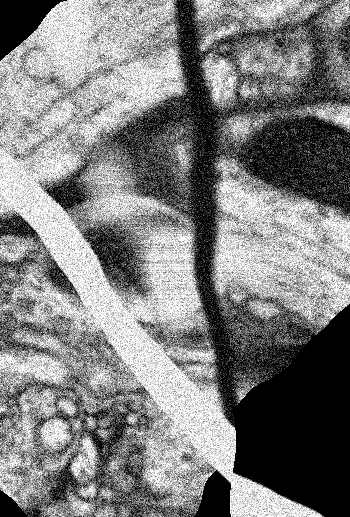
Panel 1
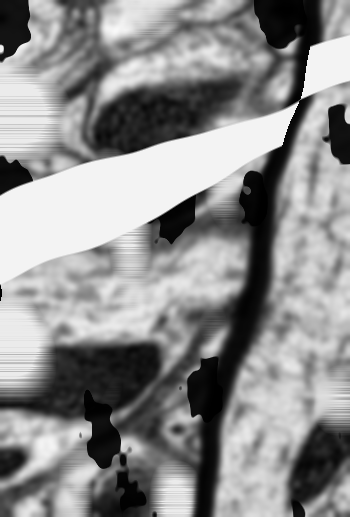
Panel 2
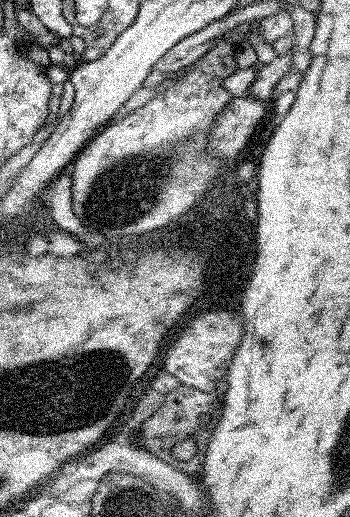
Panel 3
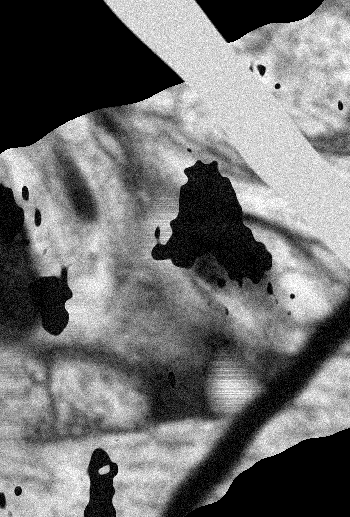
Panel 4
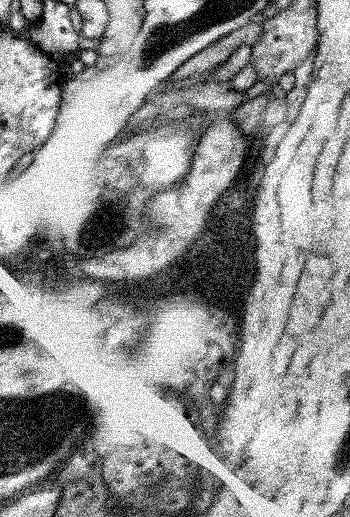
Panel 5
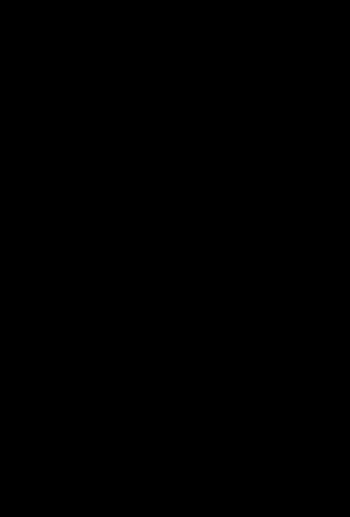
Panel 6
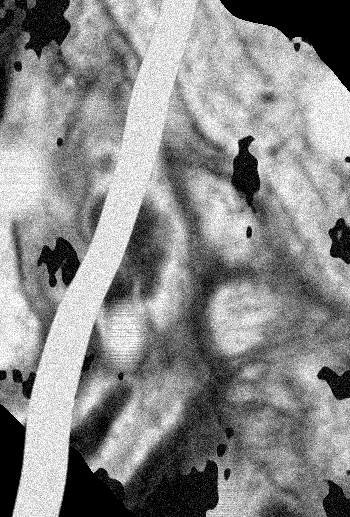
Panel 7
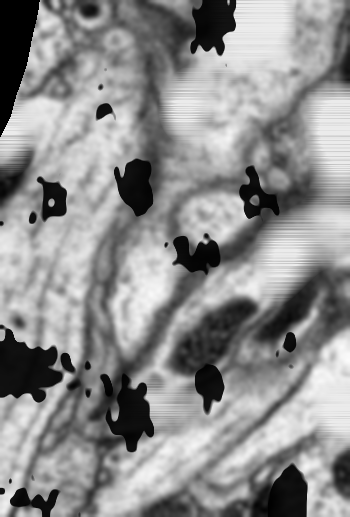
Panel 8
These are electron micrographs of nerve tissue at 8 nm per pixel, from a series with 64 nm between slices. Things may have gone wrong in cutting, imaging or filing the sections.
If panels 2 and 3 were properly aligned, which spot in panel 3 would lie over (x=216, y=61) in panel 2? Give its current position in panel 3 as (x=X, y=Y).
(x=183, y=106)

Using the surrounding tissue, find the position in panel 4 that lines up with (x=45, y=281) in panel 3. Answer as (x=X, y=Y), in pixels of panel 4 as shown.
(x=115, y=213)

